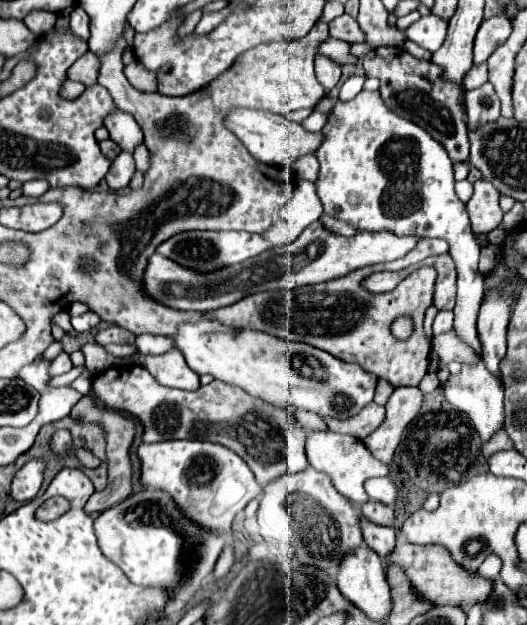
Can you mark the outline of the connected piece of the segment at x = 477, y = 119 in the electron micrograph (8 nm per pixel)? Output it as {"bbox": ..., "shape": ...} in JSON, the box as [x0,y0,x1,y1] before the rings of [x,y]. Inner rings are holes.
{"bbox":[466,82,500,130],"shape":[[[490,82],[482,84],[476,90],[466,90],[466,112],[470,130],[496,122],[500,118],[500,100]]]}

